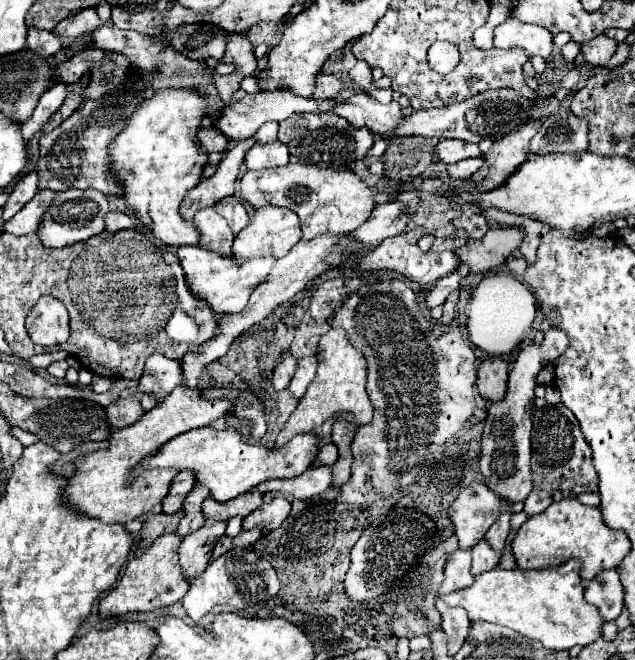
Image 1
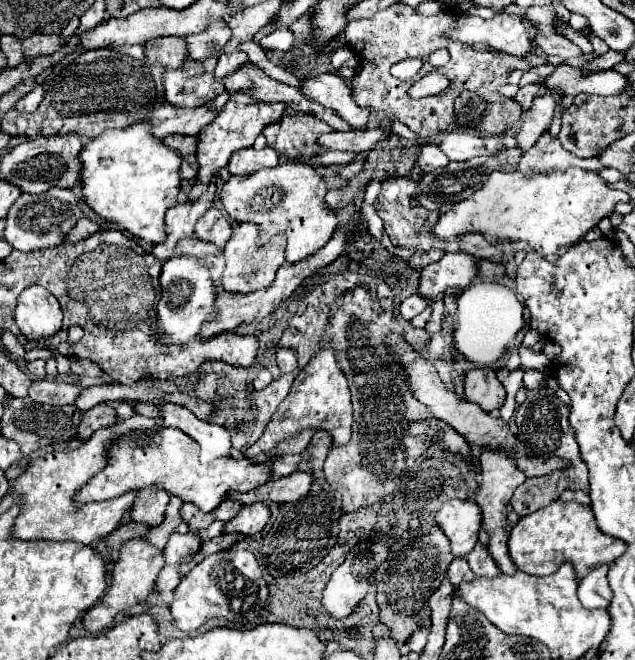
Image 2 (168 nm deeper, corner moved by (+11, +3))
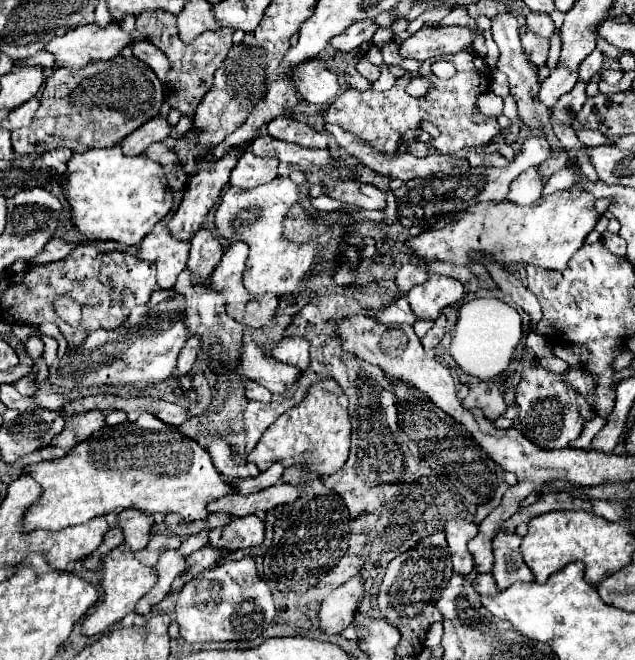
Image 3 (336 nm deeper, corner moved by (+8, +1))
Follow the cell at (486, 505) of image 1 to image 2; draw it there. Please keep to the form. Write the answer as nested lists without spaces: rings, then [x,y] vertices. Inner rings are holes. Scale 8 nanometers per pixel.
[[[452,498],[436,512],[436,524],[450,538],[454,558],[466,558],[478,542],[482,512],[472,500]]]

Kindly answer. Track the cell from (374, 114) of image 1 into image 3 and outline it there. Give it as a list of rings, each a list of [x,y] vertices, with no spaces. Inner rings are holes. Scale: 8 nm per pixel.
[[[307,60],[297,66],[293,78],[297,92],[303,96],[303,100],[321,108],[329,106],[341,88],[337,76],[329,72],[319,60]]]

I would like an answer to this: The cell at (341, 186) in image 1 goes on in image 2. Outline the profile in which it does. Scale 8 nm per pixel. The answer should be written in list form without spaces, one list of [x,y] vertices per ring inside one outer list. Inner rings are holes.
[[[284,162],[276,168],[264,168],[248,176],[230,176],[222,186],[220,200],[230,220],[234,222],[252,222],[260,230],[260,246],[268,244],[272,236],[286,236],[286,262],[296,264],[316,250],[326,246],[330,236],[338,226],[336,212],[324,208],[326,180],[320,178],[314,168],[306,164]]]

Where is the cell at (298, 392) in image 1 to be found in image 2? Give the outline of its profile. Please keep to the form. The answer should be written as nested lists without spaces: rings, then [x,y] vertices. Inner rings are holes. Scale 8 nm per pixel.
[[[278,348],[278,350],[276,350],[276,362],[278,362],[278,368],[280,368],[284,374],[298,368],[296,352],[294,352],[292,348]]]

